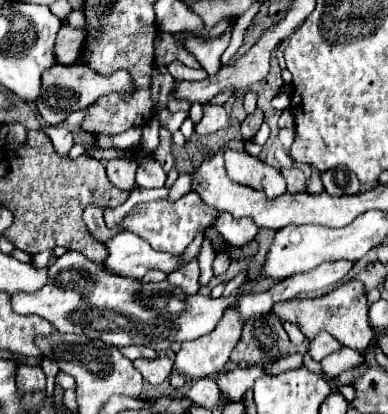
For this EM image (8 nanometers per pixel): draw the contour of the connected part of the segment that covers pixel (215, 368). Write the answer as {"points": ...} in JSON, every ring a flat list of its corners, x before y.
{"points":[[228,309,214,331,182,343,174,357,174,369,188,379,202,379,224,371,232,349,240,339,238,311]]}

